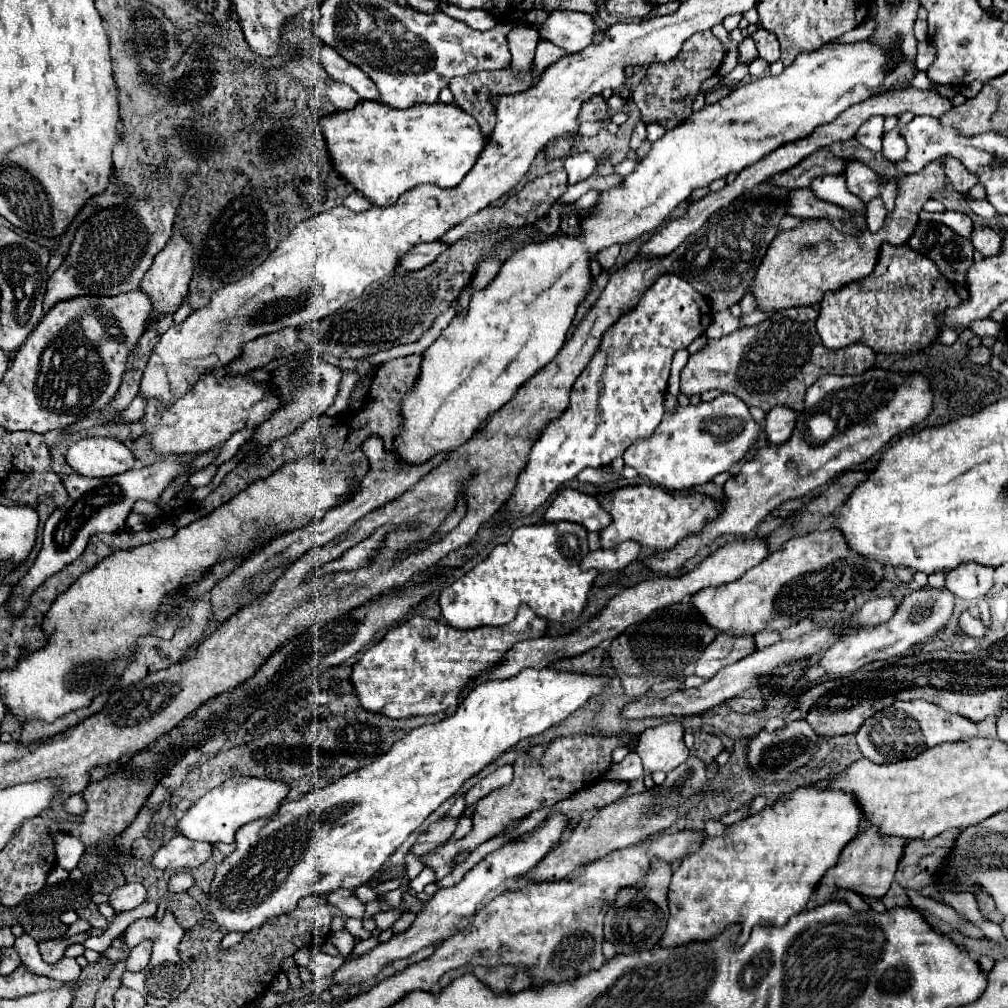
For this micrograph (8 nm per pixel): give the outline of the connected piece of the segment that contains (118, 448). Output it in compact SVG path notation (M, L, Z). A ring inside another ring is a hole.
M83 438L67 450L65 460L77 474L89 478L107 478L133 466L131 450L113 438Z

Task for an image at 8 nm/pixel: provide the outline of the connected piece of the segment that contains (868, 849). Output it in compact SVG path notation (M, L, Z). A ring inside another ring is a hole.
M875 828L859 832L841 852L837 864L825 872L821 882L817 884L817 896L815 896L815 906L821 906L827 900L827 892L837 892L837 890L851 890L859 896L865 898L877 898L881 900L887 890L893 884L893 874L897 870L897 862L903 854L903 844L905 840L901 838L881 838Z

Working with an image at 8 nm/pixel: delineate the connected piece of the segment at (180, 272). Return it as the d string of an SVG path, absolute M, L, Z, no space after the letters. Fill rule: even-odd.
M173 232L167 246L157 254L153 260L153 266L143 276L141 290L147 292L153 300L153 318L167 312L177 312L183 298L187 296L187 288L193 276L193 246L189 246L189 238L185 238L185 232Z

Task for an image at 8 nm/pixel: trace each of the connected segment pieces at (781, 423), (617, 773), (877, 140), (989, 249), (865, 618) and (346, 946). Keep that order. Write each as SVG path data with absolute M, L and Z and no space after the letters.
M775 406L765 416L765 436L769 444L781 444L785 442L795 426L795 412L787 406Z
M627 754L623 758L621 764L613 764L609 766L607 774L603 776L603 780L635 780L643 776L643 766L641 766L641 758L637 754Z
M881 116L869 118L869 120L861 126L861 130L855 134L855 138L857 138L865 148L869 148L869 150L873 150L873 152L881 150L883 122L885 122L885 118L881 118Z
M975 222L973 224L973 234L971 234L971 244L983 256L993 256L1001 248L1001 234L997 234L993 228L989 228L985 224Z
M895 596L869 598L861 606L861 612L851 620L851 624L855 628L869 628L869 626L877 626L881 622L887 622L889 618L893 618L893 614L897 612L897 606L899 604L901 602Z
M347 930L333 932L333 934L329 936L329 942L337 946L337 950L339 950L339 954L341 954L343 958L345 958L345 956L349 956L349 952L351 952L351 950L353 950L353 946L355 946L355 938L353 938Z

